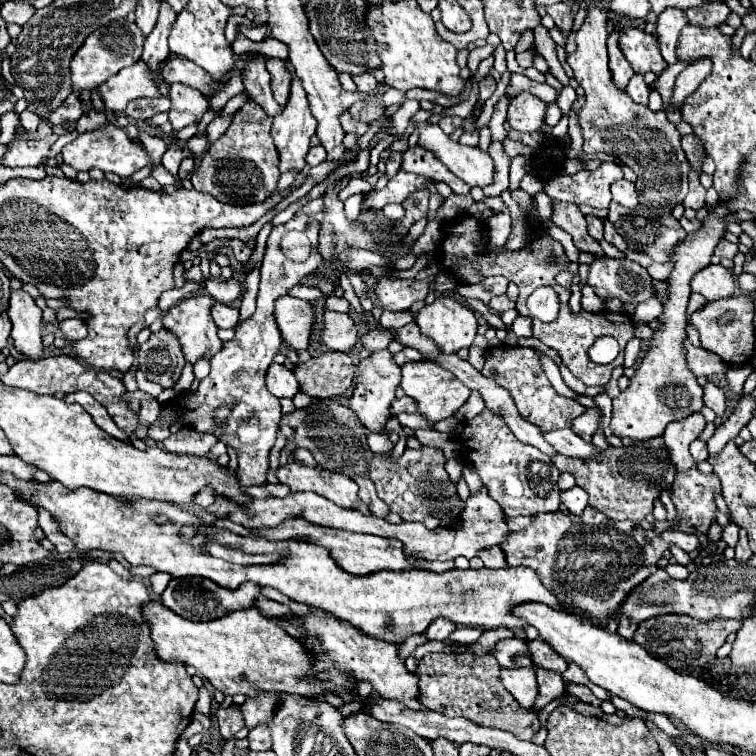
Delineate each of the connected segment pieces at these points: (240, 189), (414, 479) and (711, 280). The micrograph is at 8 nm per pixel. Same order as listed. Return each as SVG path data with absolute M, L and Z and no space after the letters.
M246 103L234 117L228 131L204 153L198 169L190 177L196 191L210 193L222 203L248 205L268 199L276 191L280 177L278 151L270 135L272 119L256 103Z
M420 445L418 449L406 447L406 451L396 459L394 457L372 457L368 463L368 473L376 485L378 497L390 507L390 511L398 513L402 517L402 521L420 521L428 529L438 529L438 527L452 527L460 519L460 513L464 509L464 505L456 493L456 483L450 481L446 469L444 469L444 463L446 463L446 457L444 457L442 449Z
M708 265L692 277L692 291L706 297L706 301L718 301L736 293L736 281L730 269L722 265Z

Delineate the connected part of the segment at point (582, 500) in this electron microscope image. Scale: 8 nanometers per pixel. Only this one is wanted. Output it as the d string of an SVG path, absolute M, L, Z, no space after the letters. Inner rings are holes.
M576 489L564 491L564 493L562 493L562 501L564 501L564 503L568 505L568 509L574 511L574 513L576 513L576 511L582 511L582 509L586 507L586 497L584 497L584 495L580 497ZM578 505L580 505L580 507L578 507Z

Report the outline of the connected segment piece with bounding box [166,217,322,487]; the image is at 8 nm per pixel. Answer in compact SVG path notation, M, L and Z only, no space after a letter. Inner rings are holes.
M292 217L288 223L284 225L278 225L272 229L270 237L268 237L268 243L266 243L266 251L264 251L264 263L262 263L262 269L260 269L260 291L258 291L258 307L254 311L254 315L246 321L242 321L238 327L236 327L236 335L234 339L226 341L222 351L218 355L214 355L214 359L210 359L210 375L206 379L200 381L200 387L198 387L198 393L180 393L176 395L168 405L166 409L172 413L172 421L178 421L182 427L194 427L196 431L204 431L204 433L214 433L222 443L230 445L236 449L238 453L238 469L236 469L236 475L238 479L242 479L242 485L250 487L250 485L266 485L268 479L266 479L266 471L268 471L268 455L270 455L270 449L274 447L274 441L276 441L276 431L278 431L278 425L280 425L280 401L274 399L274 395L270 395L268 387L266 387L266 371L274 359L274 355L280 351L280 345L282 345L282 335L280 335L280 329L278 329L278 323L274 319L274 301L288 295L288 291L298 285L308 273L316 271L320 265L322 265L322 259L318 255L318 223L312 221L310 217ZM310 229L310 241L314 243L312 245L312 253L306 261L296 262L290 261L282 249L280 249L280 239L284 233L288 231L308 231ZM218 407L228 407L230 409L230 415L218 425L216 419L214 419L214 411Z

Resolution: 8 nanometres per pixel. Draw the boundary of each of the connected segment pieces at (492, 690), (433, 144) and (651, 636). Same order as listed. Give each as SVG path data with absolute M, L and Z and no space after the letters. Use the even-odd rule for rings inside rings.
M504 627L484 631L484 635L476 641L476 647L482 647L482 655L478 655L478 659L454 653L428 653L416 669L416 675L420 677L420 701L428 709L446 717L462 717L476 725L502 729L522 741L530 741L540 729L538 717L532 713L532 709L520 707L518 701L502 687L498 681L498 671L502 667L492 655L486 655L486 647L494 647L494 643L502 637L514 637L514 631Z
M418 123L420 145L432 151L456 177L470 187L486 187L494 181L494 161L478 147L464 147L440 131L438 125Z
M668 613L668 615L658 615L658 617L652 617L652 619L646 619L644 623L640 623L632 641L646 647L646 651L650 651L650 655L670 663L678 671L684 667L696 667L696 665L706 665L706 663L714 661L716 651L724 645L726 637L730 633L736 633L742 627L742 621L744 621L742 617L740 619L700 621L700 619L692 619L688 615Z

